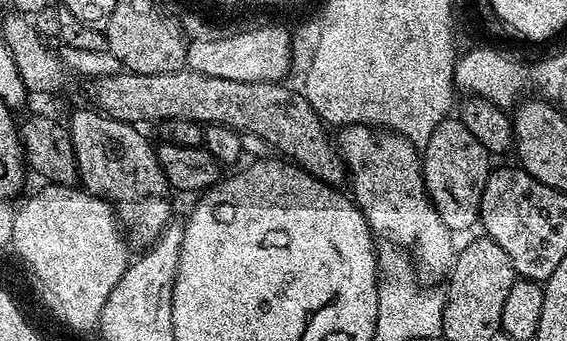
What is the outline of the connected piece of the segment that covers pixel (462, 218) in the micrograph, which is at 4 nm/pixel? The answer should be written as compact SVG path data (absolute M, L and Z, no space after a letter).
M450 117L443 120L431 133L431 137L420 152L421 172L425 178L425 189L435 205L443 225L454 233L477 227L481 218L481 202L484 187L491 172L491 156L483 145L461 123L460 118Z

